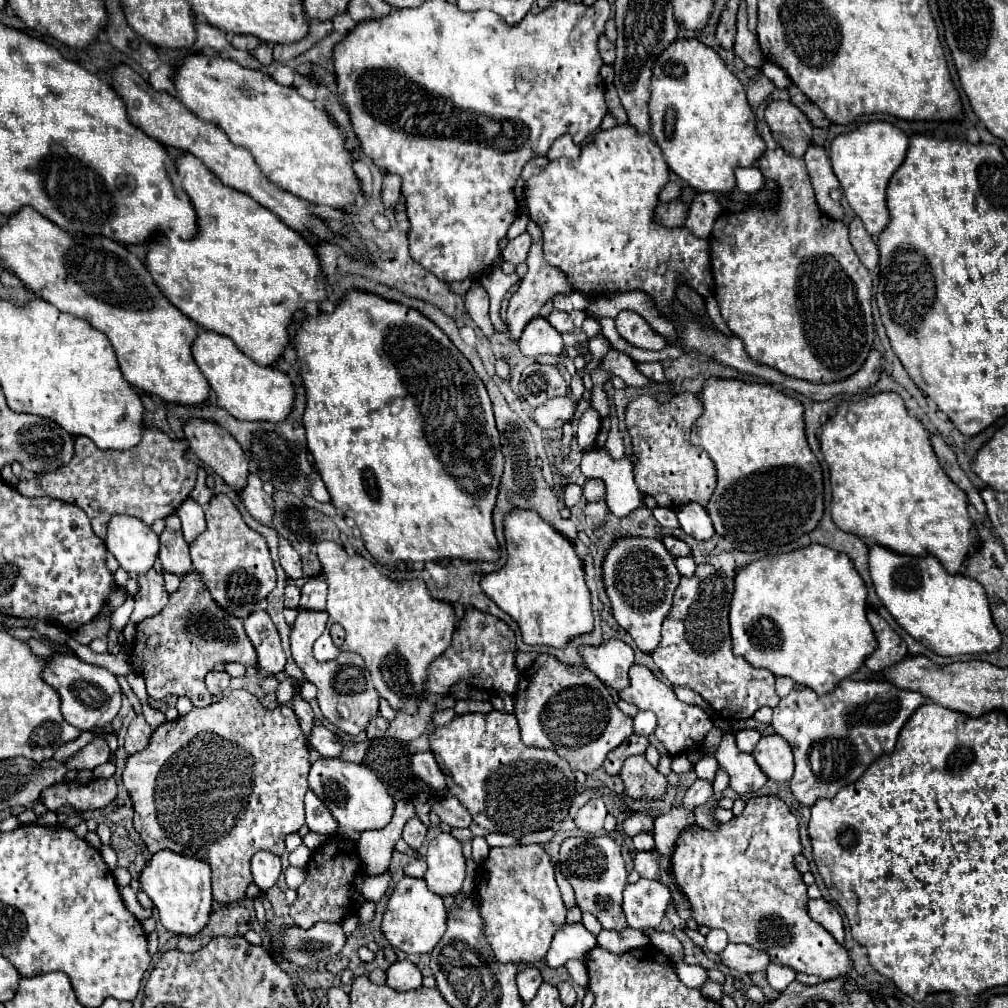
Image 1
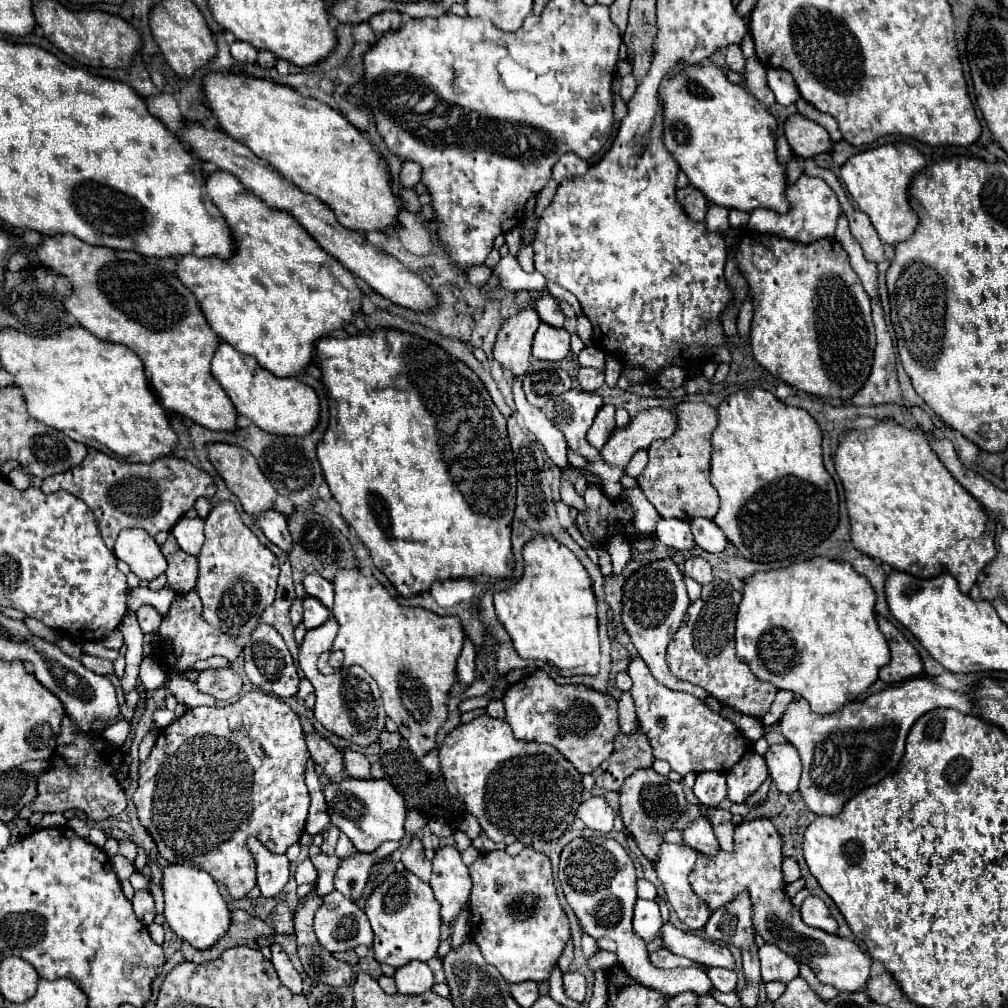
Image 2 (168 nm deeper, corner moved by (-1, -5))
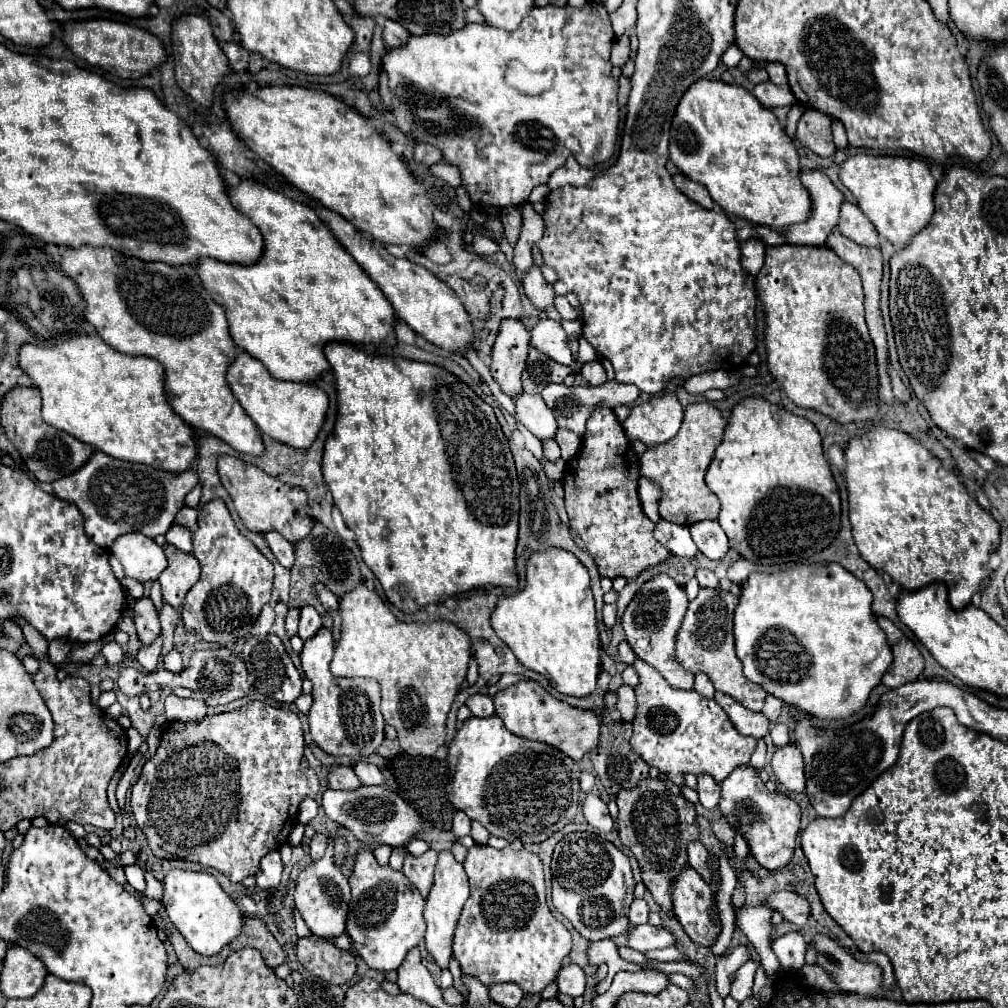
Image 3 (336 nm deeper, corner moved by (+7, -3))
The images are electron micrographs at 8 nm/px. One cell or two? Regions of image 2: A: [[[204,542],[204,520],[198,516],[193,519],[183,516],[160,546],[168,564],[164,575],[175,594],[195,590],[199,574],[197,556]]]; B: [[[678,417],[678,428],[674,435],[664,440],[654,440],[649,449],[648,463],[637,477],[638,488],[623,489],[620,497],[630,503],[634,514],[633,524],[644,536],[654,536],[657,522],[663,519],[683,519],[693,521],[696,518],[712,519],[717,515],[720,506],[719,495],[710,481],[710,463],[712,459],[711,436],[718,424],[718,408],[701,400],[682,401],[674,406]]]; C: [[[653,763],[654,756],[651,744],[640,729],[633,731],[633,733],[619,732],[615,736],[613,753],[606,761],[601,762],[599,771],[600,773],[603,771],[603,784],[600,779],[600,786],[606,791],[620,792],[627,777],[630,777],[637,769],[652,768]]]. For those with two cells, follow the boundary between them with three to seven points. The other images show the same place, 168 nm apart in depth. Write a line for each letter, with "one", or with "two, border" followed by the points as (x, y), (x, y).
A: two, border (170, 534), (182, 550), (196, 556)
B: two, border (638, 488), (649, 502), (661, 517)
C: one

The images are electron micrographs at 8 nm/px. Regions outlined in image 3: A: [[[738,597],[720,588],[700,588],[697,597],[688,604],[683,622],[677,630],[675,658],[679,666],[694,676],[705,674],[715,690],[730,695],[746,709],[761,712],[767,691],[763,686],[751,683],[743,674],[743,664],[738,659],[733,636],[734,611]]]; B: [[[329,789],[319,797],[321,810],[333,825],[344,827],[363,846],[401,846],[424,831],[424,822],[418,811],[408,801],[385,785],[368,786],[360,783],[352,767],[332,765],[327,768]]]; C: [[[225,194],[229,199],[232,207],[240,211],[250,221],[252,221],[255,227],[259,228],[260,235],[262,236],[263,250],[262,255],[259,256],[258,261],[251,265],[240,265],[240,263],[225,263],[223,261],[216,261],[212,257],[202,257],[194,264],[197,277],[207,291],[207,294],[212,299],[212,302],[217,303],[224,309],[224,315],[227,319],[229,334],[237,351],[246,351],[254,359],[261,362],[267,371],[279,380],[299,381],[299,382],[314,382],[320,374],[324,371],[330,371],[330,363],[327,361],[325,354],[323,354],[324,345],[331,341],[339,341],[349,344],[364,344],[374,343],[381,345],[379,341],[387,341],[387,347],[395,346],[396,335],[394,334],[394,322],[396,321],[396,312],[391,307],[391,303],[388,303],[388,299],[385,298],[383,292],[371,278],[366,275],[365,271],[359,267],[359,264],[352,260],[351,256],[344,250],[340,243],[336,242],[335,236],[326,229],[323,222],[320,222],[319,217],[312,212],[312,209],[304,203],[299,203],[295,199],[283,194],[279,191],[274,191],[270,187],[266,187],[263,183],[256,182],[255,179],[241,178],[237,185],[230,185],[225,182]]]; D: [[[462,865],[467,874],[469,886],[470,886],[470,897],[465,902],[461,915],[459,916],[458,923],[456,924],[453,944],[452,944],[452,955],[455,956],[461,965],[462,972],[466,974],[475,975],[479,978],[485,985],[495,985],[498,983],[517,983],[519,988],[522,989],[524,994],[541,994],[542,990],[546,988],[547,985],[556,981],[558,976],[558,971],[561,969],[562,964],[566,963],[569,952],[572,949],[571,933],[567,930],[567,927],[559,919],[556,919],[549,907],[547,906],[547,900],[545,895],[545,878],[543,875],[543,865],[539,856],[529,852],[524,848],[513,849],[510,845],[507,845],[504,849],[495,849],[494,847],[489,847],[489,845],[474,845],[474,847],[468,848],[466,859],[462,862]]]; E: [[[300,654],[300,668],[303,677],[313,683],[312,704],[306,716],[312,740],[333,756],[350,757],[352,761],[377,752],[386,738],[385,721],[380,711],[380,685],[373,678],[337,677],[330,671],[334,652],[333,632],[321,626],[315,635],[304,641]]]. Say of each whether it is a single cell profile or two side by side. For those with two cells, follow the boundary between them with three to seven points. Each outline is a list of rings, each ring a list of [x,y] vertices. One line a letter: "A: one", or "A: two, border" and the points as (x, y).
A: one
B: two, border (362, 784), (353, 789), (329, 788)
C: one
D: one
E: one

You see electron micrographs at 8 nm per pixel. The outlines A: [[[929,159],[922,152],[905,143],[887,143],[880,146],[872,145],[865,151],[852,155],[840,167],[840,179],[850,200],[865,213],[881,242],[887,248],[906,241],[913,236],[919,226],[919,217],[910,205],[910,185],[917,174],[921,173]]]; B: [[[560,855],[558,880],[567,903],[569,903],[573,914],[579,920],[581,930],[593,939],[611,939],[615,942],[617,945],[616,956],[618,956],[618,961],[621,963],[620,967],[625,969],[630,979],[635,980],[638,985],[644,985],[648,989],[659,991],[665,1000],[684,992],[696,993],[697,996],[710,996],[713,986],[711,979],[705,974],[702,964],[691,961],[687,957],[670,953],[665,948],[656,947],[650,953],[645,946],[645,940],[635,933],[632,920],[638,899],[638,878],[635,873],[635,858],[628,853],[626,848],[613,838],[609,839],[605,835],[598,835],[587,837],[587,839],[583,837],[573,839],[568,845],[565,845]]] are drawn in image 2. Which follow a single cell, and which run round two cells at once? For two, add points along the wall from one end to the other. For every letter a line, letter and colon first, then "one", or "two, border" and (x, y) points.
A: one
B: two, border (649, 952), (648, 959), (661, 968), (668, 969), (694, 965), (702, 969)

